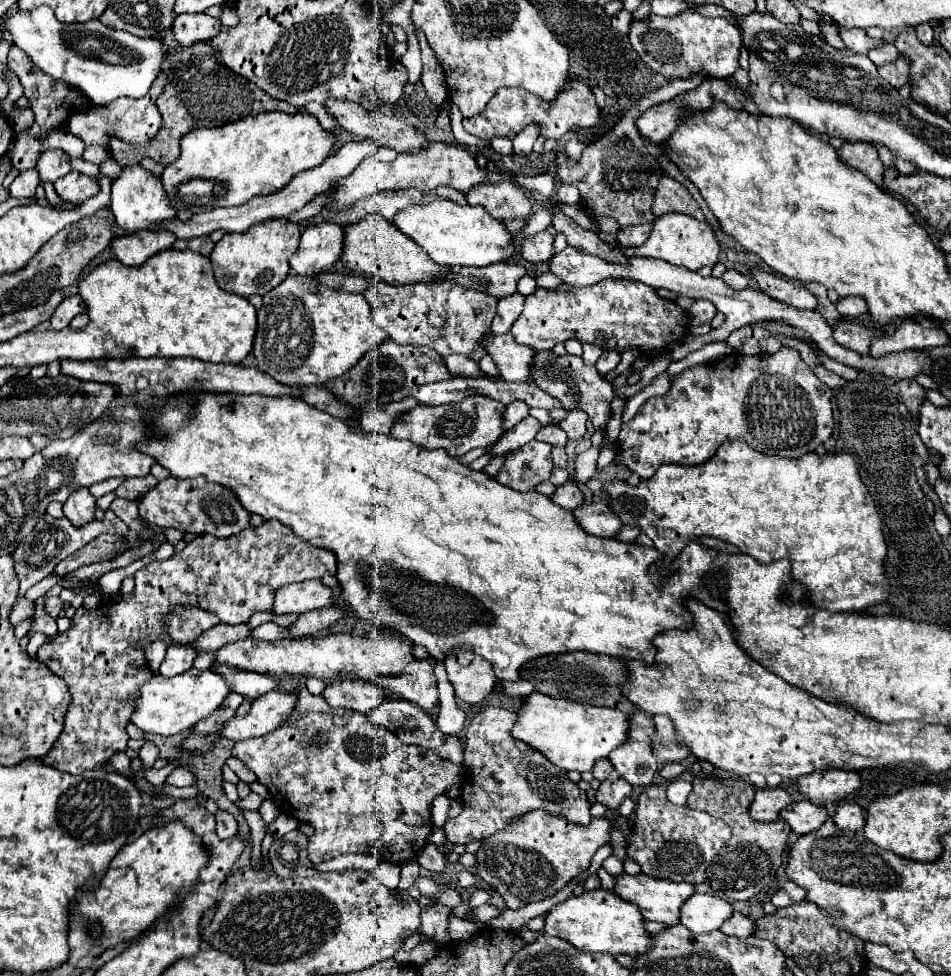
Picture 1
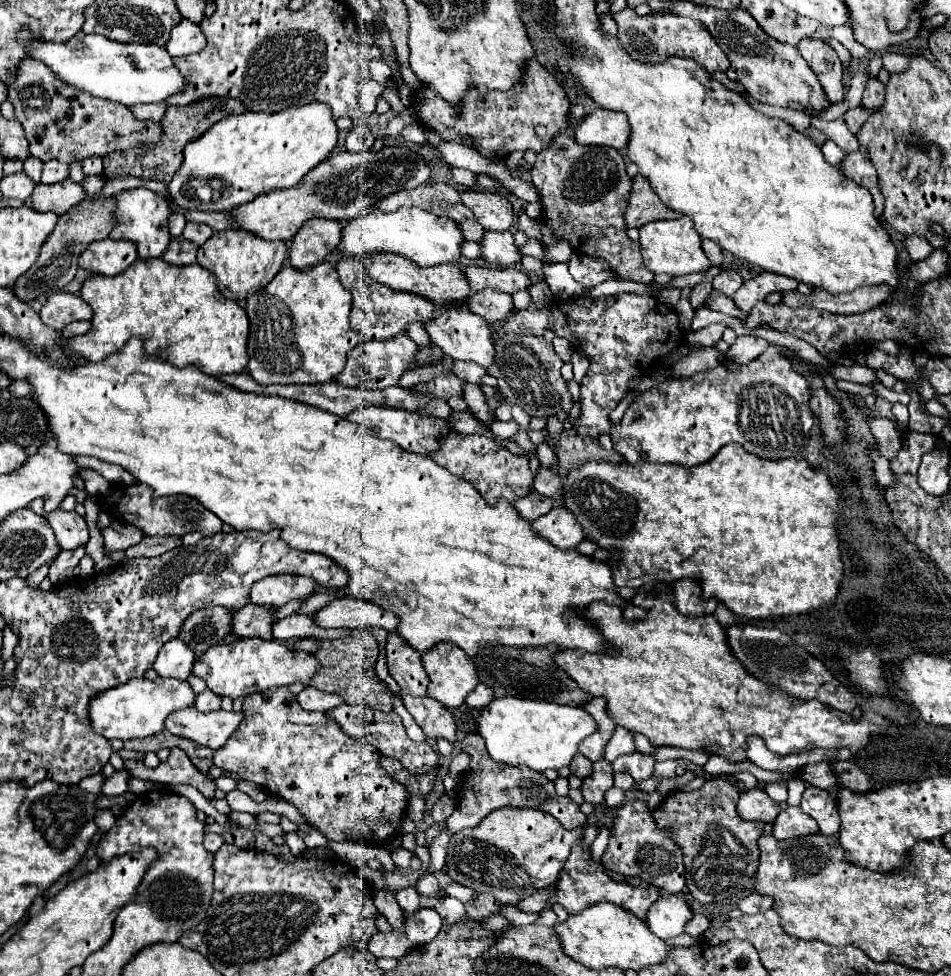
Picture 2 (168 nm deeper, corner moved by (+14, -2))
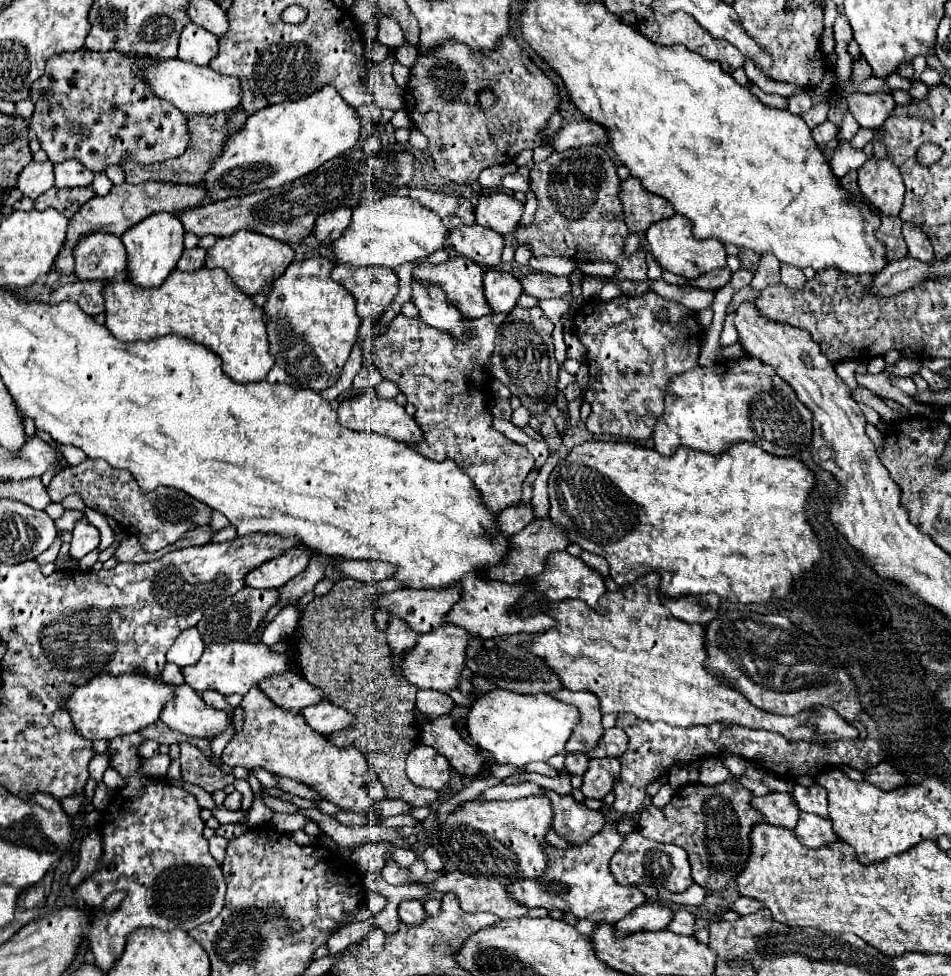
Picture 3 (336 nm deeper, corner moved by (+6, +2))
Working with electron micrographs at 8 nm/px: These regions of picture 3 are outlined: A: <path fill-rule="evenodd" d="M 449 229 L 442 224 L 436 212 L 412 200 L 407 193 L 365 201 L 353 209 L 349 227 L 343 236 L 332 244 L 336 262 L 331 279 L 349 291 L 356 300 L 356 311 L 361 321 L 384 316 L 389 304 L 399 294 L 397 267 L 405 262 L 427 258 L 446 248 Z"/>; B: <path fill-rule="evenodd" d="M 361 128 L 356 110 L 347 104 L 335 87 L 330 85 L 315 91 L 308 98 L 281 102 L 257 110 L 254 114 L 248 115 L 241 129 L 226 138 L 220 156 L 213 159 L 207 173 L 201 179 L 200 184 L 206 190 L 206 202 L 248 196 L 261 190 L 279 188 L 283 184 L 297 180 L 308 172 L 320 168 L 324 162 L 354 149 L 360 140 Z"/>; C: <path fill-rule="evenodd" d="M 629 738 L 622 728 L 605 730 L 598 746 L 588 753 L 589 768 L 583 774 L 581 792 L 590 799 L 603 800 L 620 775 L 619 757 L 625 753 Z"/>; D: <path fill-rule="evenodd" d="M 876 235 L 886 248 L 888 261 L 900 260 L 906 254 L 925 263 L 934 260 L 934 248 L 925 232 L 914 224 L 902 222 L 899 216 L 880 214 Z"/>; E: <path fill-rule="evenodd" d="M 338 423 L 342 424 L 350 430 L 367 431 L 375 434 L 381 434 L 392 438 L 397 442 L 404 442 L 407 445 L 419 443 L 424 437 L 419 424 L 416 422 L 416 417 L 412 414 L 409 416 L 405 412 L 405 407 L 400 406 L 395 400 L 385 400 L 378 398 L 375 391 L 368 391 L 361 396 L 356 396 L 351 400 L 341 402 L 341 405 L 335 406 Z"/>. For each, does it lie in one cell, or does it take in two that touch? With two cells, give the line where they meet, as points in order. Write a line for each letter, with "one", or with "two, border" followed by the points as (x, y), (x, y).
A: two, border (335, 264), (348, 262), (358, 266), (383, 266), (394, 271)
B: one
C: two, border (618, 758), (609, 755), (605, 757), (595, 756), (590, 759)
D: two, border (904, 223), (901, 226), (901, 234), (907, 253)
E: one

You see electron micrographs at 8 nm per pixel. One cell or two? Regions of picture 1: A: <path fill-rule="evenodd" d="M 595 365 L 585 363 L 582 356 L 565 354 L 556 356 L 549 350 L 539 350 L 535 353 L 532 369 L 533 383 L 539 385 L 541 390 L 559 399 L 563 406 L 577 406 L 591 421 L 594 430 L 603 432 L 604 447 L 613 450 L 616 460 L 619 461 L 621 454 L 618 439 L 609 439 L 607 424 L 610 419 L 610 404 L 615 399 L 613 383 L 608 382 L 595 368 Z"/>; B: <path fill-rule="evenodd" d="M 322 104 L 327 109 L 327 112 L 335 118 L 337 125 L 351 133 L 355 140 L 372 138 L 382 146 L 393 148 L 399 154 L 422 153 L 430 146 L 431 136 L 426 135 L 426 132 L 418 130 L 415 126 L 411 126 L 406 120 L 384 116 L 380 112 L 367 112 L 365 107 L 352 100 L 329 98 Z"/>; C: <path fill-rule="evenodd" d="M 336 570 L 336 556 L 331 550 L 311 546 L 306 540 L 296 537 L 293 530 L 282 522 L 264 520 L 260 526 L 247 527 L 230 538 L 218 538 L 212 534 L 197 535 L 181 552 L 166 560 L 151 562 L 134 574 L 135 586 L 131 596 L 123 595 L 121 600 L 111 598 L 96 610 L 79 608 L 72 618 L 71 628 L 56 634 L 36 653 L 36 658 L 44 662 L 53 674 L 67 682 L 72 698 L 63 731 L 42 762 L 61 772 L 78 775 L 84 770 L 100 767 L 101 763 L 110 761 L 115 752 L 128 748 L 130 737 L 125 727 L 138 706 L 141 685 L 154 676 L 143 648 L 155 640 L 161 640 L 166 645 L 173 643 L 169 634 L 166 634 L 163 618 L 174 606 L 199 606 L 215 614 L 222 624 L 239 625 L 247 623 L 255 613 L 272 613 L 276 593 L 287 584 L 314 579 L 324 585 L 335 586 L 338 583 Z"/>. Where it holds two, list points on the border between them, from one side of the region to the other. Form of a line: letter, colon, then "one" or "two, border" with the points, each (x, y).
A: one
B: one
C: one

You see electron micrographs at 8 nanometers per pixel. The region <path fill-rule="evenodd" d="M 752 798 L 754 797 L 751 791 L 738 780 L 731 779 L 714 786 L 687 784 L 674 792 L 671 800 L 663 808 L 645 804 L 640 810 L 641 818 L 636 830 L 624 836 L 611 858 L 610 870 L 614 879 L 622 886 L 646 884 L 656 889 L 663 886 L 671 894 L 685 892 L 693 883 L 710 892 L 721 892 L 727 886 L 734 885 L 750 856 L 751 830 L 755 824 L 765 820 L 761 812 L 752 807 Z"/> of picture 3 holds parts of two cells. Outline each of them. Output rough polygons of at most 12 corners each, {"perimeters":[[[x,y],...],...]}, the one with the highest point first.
{"perimeters":[[[734,779],[687,784],[640,810],[648,840],[687,851],[694,883],[721,892],[765,820]],[[626,834],[610,861],[622,886],[694,883],[687,851]]]}

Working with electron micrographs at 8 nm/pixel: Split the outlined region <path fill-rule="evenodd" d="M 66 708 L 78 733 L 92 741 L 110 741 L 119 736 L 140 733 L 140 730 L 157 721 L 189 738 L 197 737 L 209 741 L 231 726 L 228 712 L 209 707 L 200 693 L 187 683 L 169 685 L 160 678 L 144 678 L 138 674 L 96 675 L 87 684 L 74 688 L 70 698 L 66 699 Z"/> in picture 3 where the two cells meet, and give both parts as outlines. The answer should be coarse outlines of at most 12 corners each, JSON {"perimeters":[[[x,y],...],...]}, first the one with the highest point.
{"perimeters":[[[100,674],[66,708],[85,739],[110,741],[160,721],[173,685]],[[187,683],[160,721],[190,737],[213,740],[231,726]]]}

